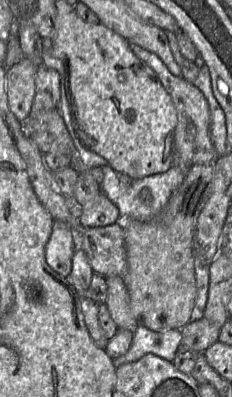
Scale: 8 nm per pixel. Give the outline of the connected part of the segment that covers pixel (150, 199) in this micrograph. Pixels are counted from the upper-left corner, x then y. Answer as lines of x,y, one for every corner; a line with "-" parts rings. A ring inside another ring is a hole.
107,164
101,168
104,173
104,179
100,184
101,192
118,207
120,212
120,221
118,223
121,224
127,220
148,222
157,218
186,175
182,168
173,165
166,172
134,179
132,185
126,188
119,182
118,173
112,167

